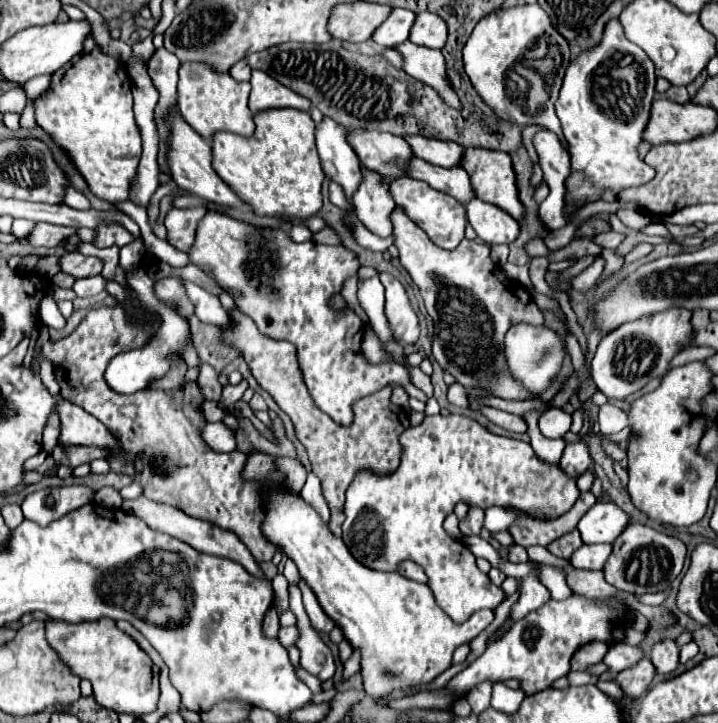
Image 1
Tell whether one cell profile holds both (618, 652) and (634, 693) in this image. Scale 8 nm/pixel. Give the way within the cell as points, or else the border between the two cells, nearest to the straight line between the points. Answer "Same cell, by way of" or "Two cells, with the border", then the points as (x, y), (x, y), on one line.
Two cells, with the border (614, 676), (617, 676), (617, 673), (625, 669), (629, 669), (629, 667), (633, 667), (633, 665), (636, 665), (647, 655)

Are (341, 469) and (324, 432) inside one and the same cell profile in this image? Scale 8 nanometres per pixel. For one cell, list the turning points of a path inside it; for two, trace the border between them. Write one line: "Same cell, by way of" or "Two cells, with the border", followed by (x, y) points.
Same cell, by way of (340, 464)

